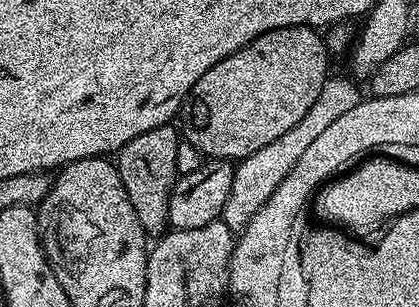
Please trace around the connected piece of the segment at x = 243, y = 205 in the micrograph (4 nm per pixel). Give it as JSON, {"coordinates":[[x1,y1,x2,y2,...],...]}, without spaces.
{"coordinates":[[328,76,325,87,321,87,321,95,317,95,317,103,313,103,313,107,309,107,305,119,301,119,301,123,297,123,297,127,289,127,289,131,285,135,281,135,281,139,277,139,266,149,253,151,253,155,244,157,242,161,238,162,234,166,235,174,221,214,221,219,229,228,232,231,243,230,251,222,253,215,257,215,261,211,261,207,265,207,269,195,273,195,275,185,267,182,267,165,271,169,279,169,278,171,292,169,297,163,297,159,301,159,301,154,309,148,309,143,313,143,313,139,317,139,317,135,322,135,335,120,341,119,341,115,353,111,353,107,357,107,360,100,361,94,353,82,345,77]]}

